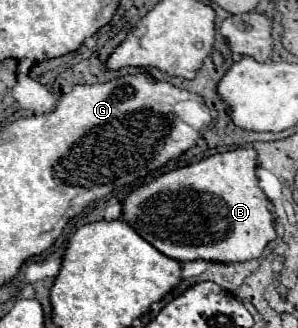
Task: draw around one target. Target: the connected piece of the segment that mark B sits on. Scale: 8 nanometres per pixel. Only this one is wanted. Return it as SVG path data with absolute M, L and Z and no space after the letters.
M236 148L236 150L228 150L228 152L222 152L222 154L214 154L214 156L208 156L200 162L194 162L190 166L184 166L184 168L176 168L172 172L166 172L158 178L154 178L152 182L132 190L126 200L122 202L122 222L130 224L138 236L142 236L146 242L150 242L158 252L162 252L164 256L170 256L178 262L188 262L188 260L208 260L208 262L248 262L248 260L254 260L254 258L260 258L262 256L262 250L266 248L268 242L272 242L276 238L276 230L274 230L274 224L272 224L272 214L270 214L270 200L264 196L264 192L260 190L258 186L258 178L254 174L256 170L256 150L254 148Z

